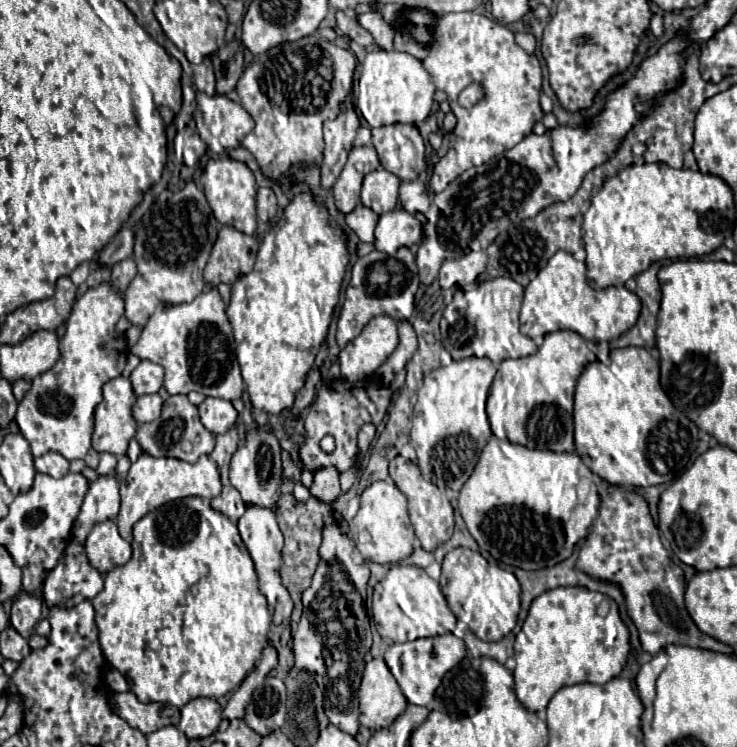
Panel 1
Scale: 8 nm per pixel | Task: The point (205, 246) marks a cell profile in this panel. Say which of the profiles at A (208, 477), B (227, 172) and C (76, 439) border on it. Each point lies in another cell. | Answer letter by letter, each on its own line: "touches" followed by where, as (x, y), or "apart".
A: apart
B: touches (209, 205)
C: touches (123, 303)

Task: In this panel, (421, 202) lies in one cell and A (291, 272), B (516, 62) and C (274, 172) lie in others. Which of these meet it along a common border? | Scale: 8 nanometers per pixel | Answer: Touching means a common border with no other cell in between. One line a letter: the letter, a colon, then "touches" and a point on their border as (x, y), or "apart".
A: apart
B: touches (426, 184)
C: apart

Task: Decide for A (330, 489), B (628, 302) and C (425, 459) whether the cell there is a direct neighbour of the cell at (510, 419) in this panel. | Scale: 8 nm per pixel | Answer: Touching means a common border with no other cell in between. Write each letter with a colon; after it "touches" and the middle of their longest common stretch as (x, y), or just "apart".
A: apart
B: touches (577, 333)
C: touches (485, 402)

